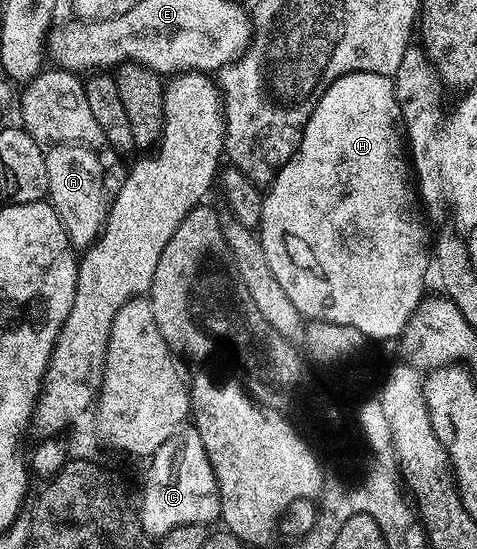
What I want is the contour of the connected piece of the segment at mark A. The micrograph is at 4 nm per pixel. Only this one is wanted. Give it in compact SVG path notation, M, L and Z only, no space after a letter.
M57 144L46 152L47 199L54 206L72 247L87 250L96 243L96 237L104 231L108 218L109 201L104 201L104 172L100 160L91 147L78 144Z

